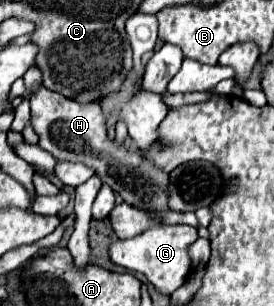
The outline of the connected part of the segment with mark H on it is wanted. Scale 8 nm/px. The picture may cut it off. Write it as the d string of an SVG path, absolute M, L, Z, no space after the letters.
M38 85L36 91L30 93L30 107L32 107L32 127L38 133L38 145L52 153L56 159L64 161L78 161L90 165L106 185L122 195L126 203L142 209L166 209L168 205L168 173L156 169L148 163L140 151L126 151L124 147L116 147L106 137L106 117L98 103L78 103L76 99L64 97L56 91Z

